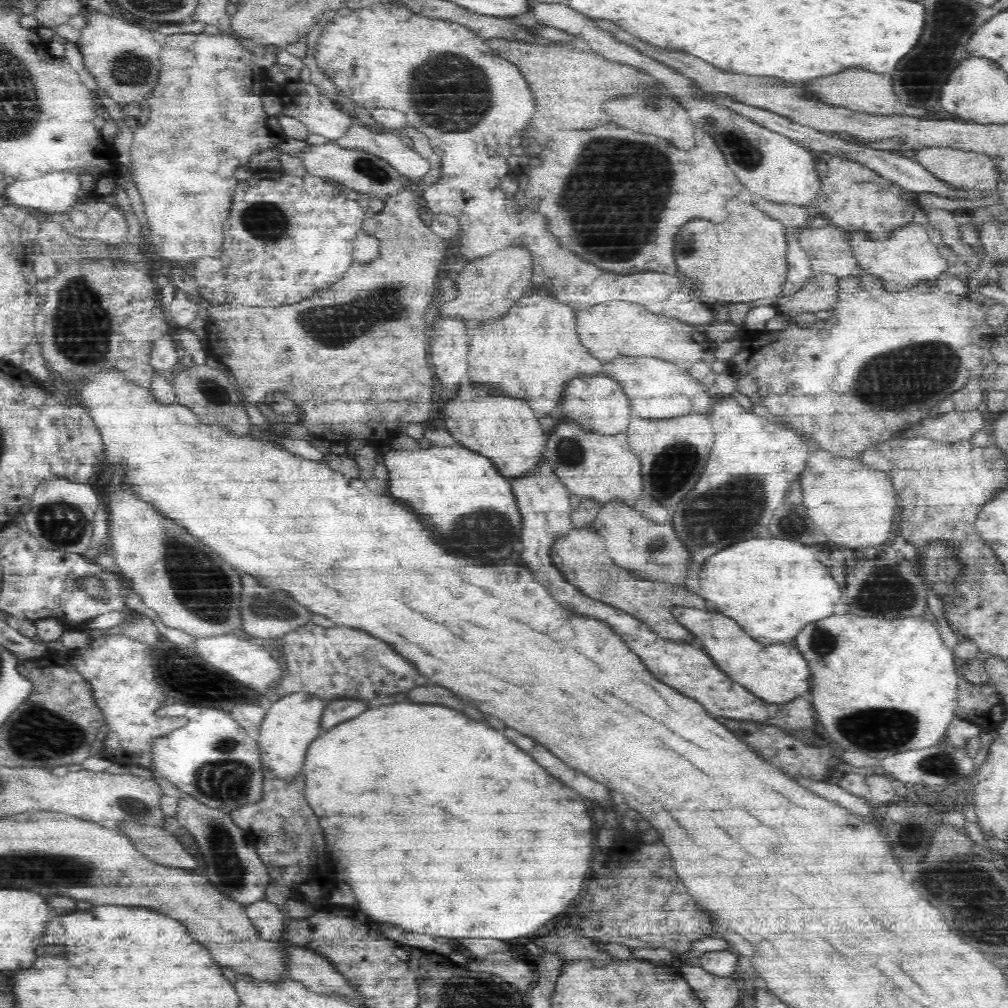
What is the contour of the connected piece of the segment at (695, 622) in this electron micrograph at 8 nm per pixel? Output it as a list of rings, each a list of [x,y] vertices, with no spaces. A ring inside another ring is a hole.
[[[672,603],[669,612],[694,636],[695,641],[712,657],[712,660],[734,682],[747,687],[760,698],[768,702],[786,702],[796,694],[808,695],[808,665],[802,653],[789,640],[763,644],[736,622],[735,618],[724,615],[707,604],[704,608],[684,607],[682,604]]]

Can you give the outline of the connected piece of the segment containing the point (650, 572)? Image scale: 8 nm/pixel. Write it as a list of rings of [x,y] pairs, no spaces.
[[[618,501],[602,505],[597,512],[592,528],[604,537],[611,559],[626,572],[637,572],[652,579],[678,585],[681,589],[690,572],[690,550],[680,540],[676,529],[670,523],[658,523],[640,516],[636,510]]]

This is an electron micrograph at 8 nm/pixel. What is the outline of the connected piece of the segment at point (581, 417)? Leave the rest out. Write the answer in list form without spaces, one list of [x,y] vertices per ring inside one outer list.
[[[604,373],[573,375],[564,382],[561,389],[562,396],[560,396],[557,406],[558,416],[562,419],[600,434],[616,434],[617,431],[626,430],[631,416],[629,401],[624,396],[620,385],[616,384],[608,375]]]

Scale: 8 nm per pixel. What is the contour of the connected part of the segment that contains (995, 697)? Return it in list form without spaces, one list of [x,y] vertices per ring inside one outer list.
[[[960,676],[958,680],[959,706],[955,717],[980,727],[983,734],[991,730],[996,732],[1007,715],[1002,691],[990,678],[986,682],[970,682],[965,676]]]

